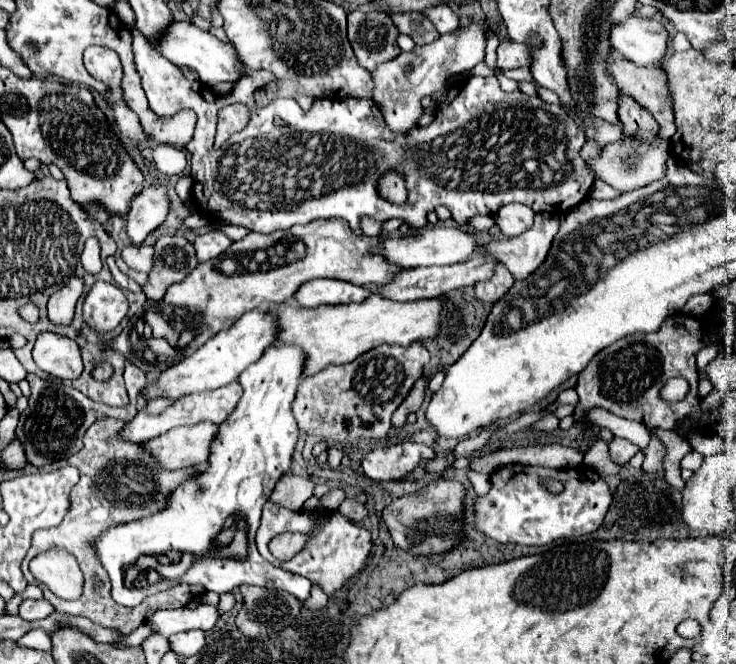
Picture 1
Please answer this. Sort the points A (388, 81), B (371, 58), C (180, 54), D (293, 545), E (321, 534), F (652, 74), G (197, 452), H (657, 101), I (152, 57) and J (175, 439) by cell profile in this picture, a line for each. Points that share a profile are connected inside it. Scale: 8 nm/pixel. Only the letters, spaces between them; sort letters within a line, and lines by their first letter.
A
B
C
D
E
F H
G J
I

